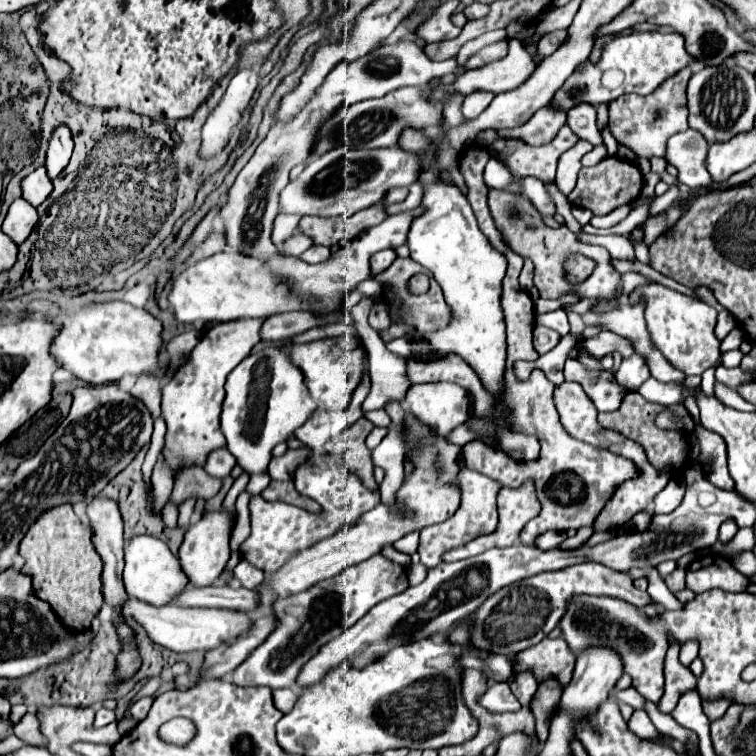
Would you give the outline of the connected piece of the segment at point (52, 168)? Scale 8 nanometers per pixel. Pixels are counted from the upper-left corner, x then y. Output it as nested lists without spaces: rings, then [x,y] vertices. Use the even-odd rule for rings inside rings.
[[[60,123],[52,135],[50,135],[50,141],[48,141],[48,149],[46,149],[46,169],[48,169],[48,175],[50,179],[56,177],[70,161],[70,155],[72,155],[72,149],[74,149],[74,143],[72,143],[72,135],[70,135],[70,129]]]

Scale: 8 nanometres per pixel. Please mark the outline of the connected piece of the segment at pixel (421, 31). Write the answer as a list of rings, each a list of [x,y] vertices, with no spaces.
[[[448,1],[448,3],[440,5],[434,13],[430,13],[430,17],[426,17],[426,19],[416,27],[414,33],[416,33],[422,41],[426,41],[426,43],[457,37],[460,34],[460,29],[450,20],[450,15],[456,13],[456,5],[458,5],[458,1]]]

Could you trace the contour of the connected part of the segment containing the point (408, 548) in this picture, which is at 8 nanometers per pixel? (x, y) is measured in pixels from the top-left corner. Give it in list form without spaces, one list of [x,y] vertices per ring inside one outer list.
[[[420,531],[416,533],[406,533],[400,541],[394,543],[394,547],[402,553],[408,553],[408,555],[414,555],[416,549],[418,549],[418,543],[420,543]]]

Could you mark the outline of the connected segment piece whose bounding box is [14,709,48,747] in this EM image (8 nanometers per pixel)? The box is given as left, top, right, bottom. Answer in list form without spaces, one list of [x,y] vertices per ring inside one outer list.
[[[28,709],[28,713],[14,725],[14,735],[20,737],[22,741],[26,741],[28,745],[36,745],[36,747],[46,747],[48,745],[44,733],[40,731],[40,723],[36,719],[34,709]]]

